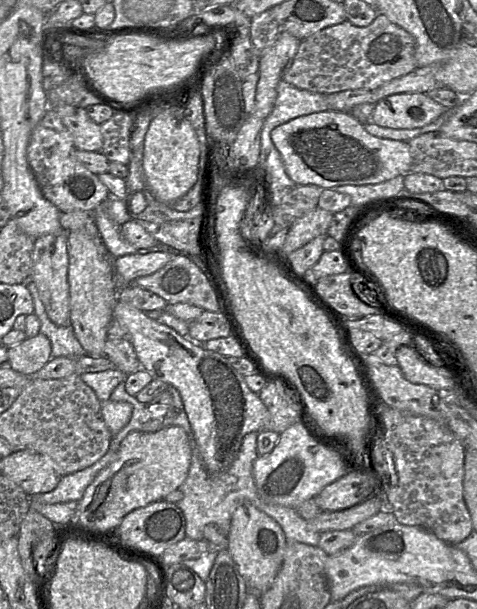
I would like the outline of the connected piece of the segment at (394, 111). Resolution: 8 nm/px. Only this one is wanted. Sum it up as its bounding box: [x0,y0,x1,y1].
[371,93,447,129]

